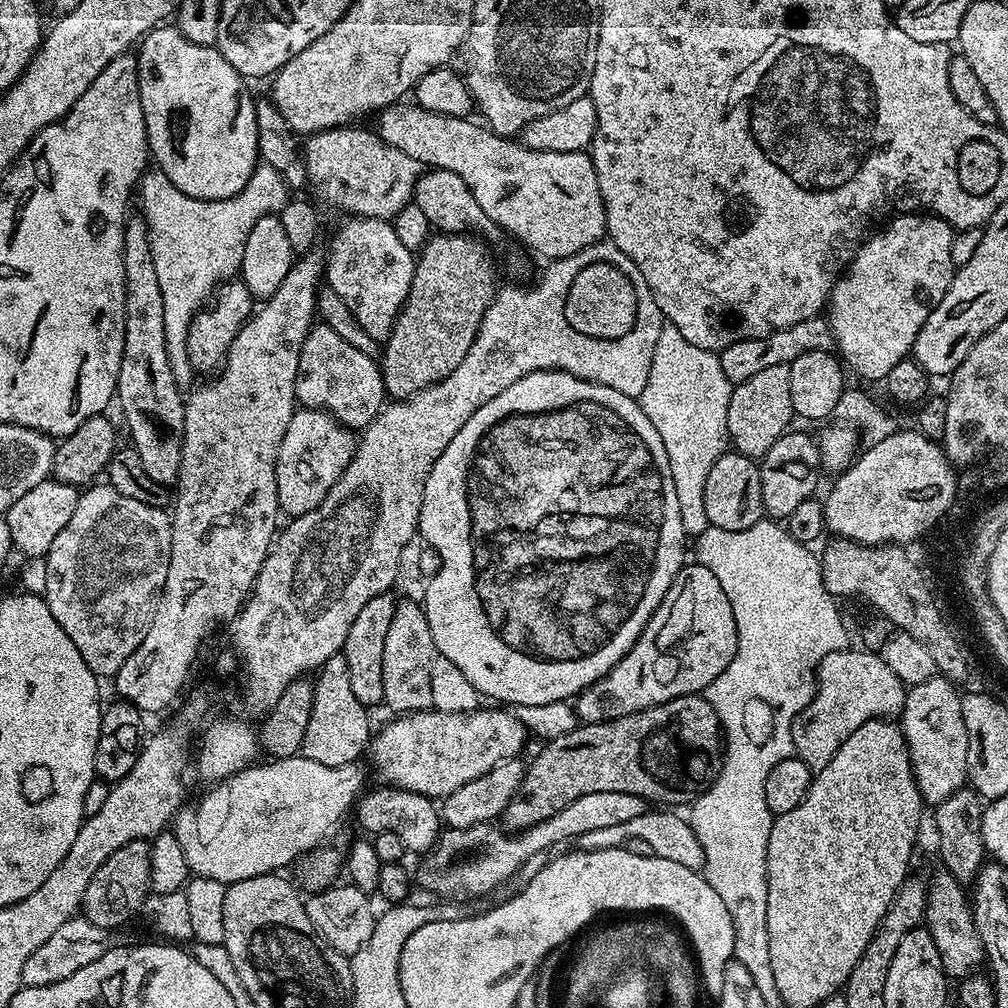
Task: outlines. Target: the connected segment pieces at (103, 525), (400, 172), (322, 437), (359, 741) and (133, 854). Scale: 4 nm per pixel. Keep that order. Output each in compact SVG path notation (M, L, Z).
M107 482L85 487L76 497L74 512L62 532L50 546L46 559L46 590L42 593L54 622L70 634L70 642L78 646L82 662L90 666L97 678L115 677L116 671L138 650L146 630L150 630L156 602L166 582L172 545L172 517L155 503L147 504L130 498Z
M357 126L328 128L325 132L314 132L302 144L302 159L306 165L306 180L312 188L332 208L348 212L352 218L375 218L388 220L394 218L413 199L416 181L422 175L422 165L410 154L402 154L394 146L384 143L375 131L363 132Z
M305 407L297 410L276 451L276 489L281 513L291 518L317 508L351 462L357 443L357 437L337 424L327 411Z
M342 654L330 657L315 673L312 686L313 698L309 721L306 722L306 736L302 754L314 762L322 762L322 766L337 768L343 764L357 761L360 749L365 749L370 738L368 732L369 709L358 698L354 698L354 690L350 690L350 666L346 666L346 658Z
M147 839L132 840L126 846L114 850L102 866L98 866L86 894L80 902L83 919L94 922L94 926L105 930L120 928L132 915L141 911L142 905L150 895L150 844Z

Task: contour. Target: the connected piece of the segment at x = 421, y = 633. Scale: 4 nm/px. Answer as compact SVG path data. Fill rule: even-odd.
M412 598L397 599L390 618L390 631L386 633L386 647L382 650L383 703L389 704L393 713L411 714L432 708L430 666L437 655L423 607Z

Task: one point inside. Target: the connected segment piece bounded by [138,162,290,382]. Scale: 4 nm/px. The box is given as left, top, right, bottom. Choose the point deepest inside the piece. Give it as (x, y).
(197, 244)

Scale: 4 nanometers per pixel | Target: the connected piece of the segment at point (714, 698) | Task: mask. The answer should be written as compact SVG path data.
M763 519L758 521L757 524L750 525L751 523L749 523L747 526L741 526L734 530L722 530L721 528L710 526L700 536L695 537L694 540L694 544L696 544L695 563L706 566L706 570L710 570L714 574L714 578L718 578L722 590L726 590L726 598L730 598L730 606L734 610L736 629L738 630L738 650L734 654L730 666L726 666L726 670L722 670L722 674L718 674L718 678L714 678L714 682L710 682L710 686L706 689L706 698L720 719L722 759L720 773L691 801L692 816L690 815L690 823L692 829L696 832L696 836L700 839L702 853L704 852L705 858L708 859L704 864L704 868L702 867L702 875L710 886L714 886L714 894L718 894L718 898L722 898L722 902L726 902L726 910L730 910L730 922L734 922L735 963L752 976L752 981L758 986L762 998L766 998L766 1002L769 1006L772 1006L777 1003L778 997L774 986L774 974L770 970L770 946L768 945L768 931L766 930L766 898L768 897L766 850L770 842L770 830L772 829L774 814L766 802L766 774L770 774L770 770L774 770L774 766L778 762L790 758L795 753L796 743L792 737L792 728L796 725L800 713L811 702L812 695L816 692L816 669L819 668L822 658L826 658L826 654L840 652L849 647L850 640L848 640L847 630L844 629L844 620L840 617L839 610L836 609L836 604L838 604L837 597L831 596L824 585L824 575L820 569L821 561L818 559L817 553L815 556L812 553L813 549L809 545L799 544L781 525L779 528L776 525L779 523L775 519Z

